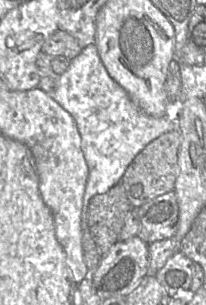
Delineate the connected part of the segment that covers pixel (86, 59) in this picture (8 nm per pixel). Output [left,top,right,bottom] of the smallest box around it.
[48,45,182,210]

